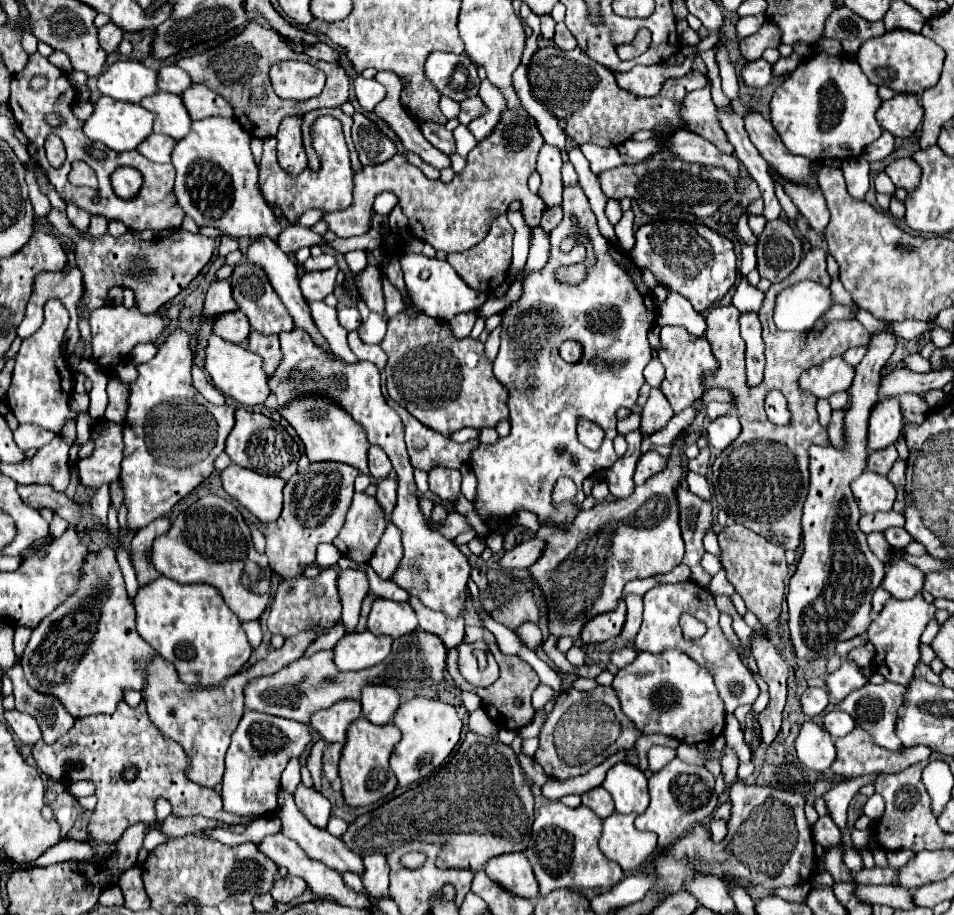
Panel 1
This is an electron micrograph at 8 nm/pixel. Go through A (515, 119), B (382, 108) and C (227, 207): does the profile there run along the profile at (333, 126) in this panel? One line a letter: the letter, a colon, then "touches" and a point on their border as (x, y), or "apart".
A: touches (352, 197)
B: apart
C: touches (257, 181)

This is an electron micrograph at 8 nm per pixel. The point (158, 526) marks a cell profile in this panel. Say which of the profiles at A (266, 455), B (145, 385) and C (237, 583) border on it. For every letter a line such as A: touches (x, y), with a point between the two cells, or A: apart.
A: apart
B: touches (150, 522)
C: touches (151, 549)

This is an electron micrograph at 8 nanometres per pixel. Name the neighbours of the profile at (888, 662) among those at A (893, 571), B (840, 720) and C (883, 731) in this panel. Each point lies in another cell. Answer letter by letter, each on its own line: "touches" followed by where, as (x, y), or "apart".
A: touches (905, 599)
B: apart
C: touches (896, 683)

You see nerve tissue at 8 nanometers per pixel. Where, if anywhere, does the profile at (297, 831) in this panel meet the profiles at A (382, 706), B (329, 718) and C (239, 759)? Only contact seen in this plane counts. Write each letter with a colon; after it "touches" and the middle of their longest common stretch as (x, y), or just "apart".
A: apart
B: apart
C: touches (277, 799)

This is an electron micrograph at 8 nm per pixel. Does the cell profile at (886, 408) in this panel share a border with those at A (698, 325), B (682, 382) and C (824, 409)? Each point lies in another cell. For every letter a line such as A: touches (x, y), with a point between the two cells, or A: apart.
A: apart
B: apart
C: apart

